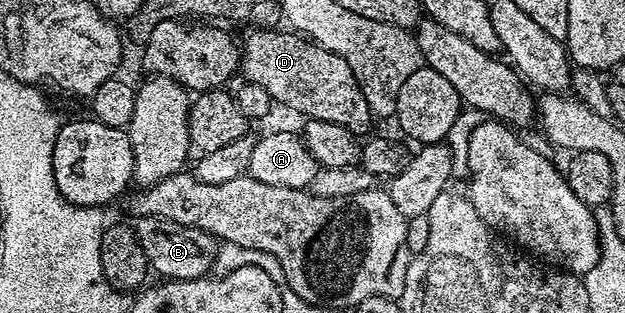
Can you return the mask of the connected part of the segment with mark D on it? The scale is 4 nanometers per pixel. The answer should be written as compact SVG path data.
M254 27L249 30L246 42L240 45L240 73L249 84L264 87L268 91L271 102L283 105L294 113L299 113L302 119L323 121L324 123L340 123L340 127L350 129L356 135L369 127L372 114L367 100L356 83L356 75L352 75L352 67L344 63L340 55L328 51L323 45L316 44L293 31L281 33L278 27Z

